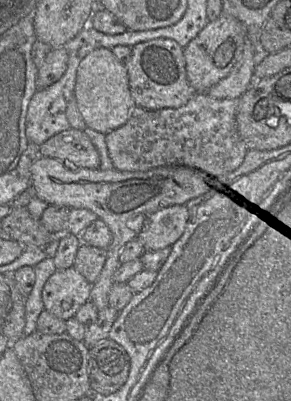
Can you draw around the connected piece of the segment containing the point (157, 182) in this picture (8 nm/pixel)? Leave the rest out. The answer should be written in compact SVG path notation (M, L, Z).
M40 157L30 166L30 183L34 196L48 205L63 206L69 209L84 208L94 212L103 220L112 233L112 241L106 249L106 261L97 280L91 284L90 301L98 311L108 305L110 290L114 284L113 275L118 269L119 254L123 246L136 238L145 225L145 219L159 209L172 205L185 205L189 200L206 193L212 183L212 176L201 168L189 166L162 166L147 171L118 171L78 168L50 157Z

